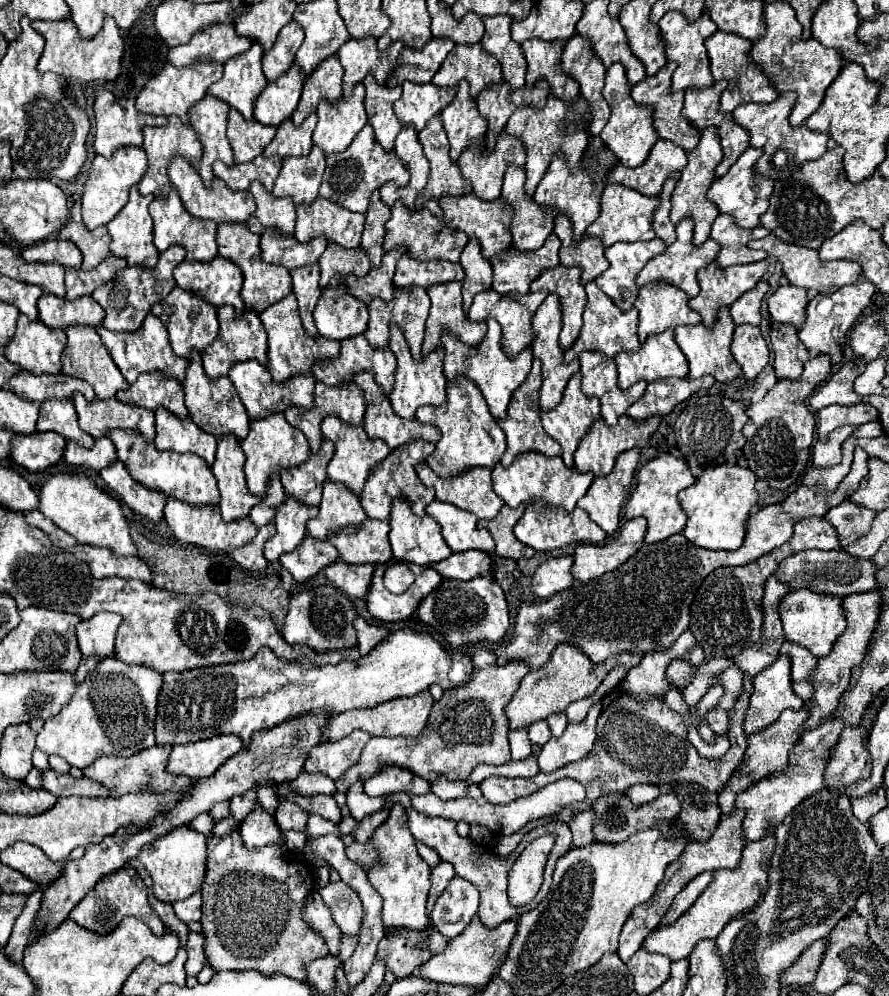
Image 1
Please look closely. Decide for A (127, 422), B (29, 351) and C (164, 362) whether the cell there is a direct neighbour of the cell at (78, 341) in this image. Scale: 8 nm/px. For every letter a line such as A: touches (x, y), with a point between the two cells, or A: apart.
A: touches (105, 399)
B: touches (64, 350)
C: touches (112, 357)

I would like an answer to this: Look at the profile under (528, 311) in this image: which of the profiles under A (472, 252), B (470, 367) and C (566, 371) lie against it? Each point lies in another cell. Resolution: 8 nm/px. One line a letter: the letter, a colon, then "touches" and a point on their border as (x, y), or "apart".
A: touches (474, 297)
B: touches (500, 340)
C: touches (530, 321)

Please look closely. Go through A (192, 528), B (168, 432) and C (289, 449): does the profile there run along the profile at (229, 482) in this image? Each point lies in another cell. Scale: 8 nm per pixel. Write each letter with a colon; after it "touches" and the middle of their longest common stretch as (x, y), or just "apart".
A: touches (229, 522)
B: touches (215, 453)
C: touches (244, 474)

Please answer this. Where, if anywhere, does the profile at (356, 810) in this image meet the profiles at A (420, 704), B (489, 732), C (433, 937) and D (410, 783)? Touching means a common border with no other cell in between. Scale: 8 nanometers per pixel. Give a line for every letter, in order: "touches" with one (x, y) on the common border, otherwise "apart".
A: apart
B: touches (352, 785)
C: apart
D: touches (370, 795)

